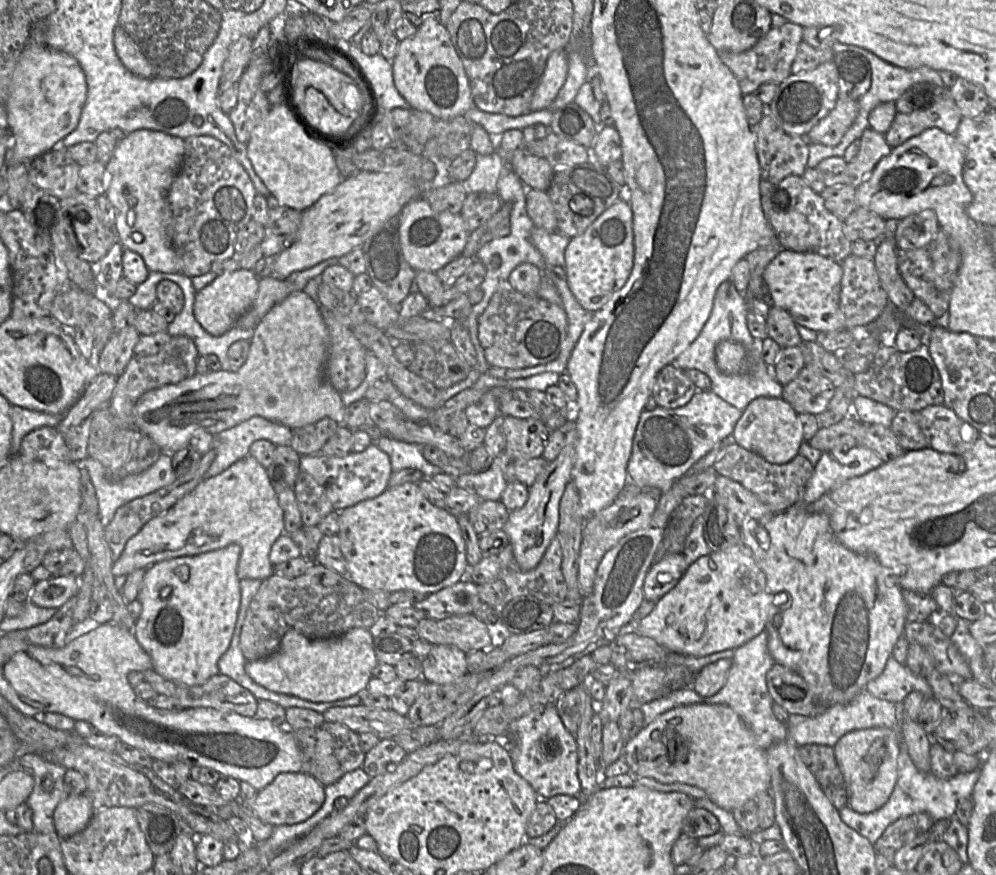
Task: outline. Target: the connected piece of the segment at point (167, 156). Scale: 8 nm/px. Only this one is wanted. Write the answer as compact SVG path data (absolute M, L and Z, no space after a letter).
M139 129L118 141L110 161L105 165L109 186L105 195L115 209L115 226L119 242L124 248L138 253L150 271L181 273L182 263L172 245L172 211L169 201L170 188L179 174L185 153L184 139L162 131Z

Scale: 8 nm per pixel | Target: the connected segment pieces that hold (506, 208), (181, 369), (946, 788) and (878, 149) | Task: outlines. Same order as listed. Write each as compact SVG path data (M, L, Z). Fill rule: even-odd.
M503 203L500 210L494 214L491 219L470 233L461 255L475 258L475 255L479 249L482 248L486 243L495 238L509 235L511 231L511 210L511 203Z
M187 336L171 337L157 354L149 356L133 356L124 372L117 378L109 401L109 410L115 419L124 426L135 427L133 407L145 392L168 384L177 384L196 374L196 360L199 354L194 341Z
M902 742L897 758L897 770L898 777L893 792L881 808L870 813L858 813L848 806L839 810L842 821L873 845L886 828L900 818L926 812L934 822L951 819L955 815L957 802L962 798L971 798L973 788L980 776L978 768L971 772L958 773L950 779L938 779L930 772L922 772L916 767Z
M868 127L861 137L861 147L856 158L847 165L847 184L856 189L874 170L879 161L888 156L892 148L887 144L885 135Z

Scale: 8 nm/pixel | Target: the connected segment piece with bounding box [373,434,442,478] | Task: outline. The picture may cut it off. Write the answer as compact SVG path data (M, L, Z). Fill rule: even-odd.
M384 434L373 443L388 454L394 472L405 468L413 468L420 470L424 478L431 478L435 474L442 473L441 468L424 458L421 446L418 444L398 441Z

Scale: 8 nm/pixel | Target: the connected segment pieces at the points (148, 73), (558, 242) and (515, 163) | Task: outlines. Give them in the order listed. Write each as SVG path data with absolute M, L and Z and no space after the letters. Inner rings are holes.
M118 24L113 37L115 51L125 68L142 78L153 78L155 72L137 44Z
M535 226L531 231L531 242L541 253L547 266L555 265L565 269L565 250L570 239L558 231L549 232Z
M516 150L509 164L527 188L548 191L555 170L546 158L532 155L528 150Z

